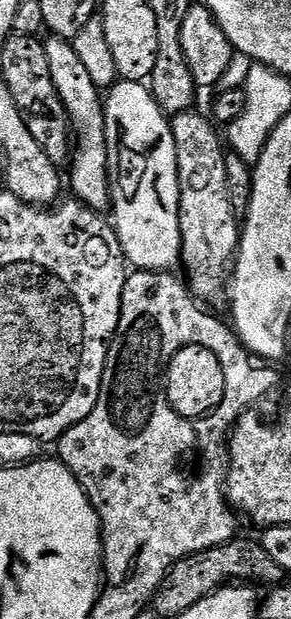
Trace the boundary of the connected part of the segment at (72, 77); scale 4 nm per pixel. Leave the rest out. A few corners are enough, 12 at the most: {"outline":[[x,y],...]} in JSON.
{"outline":[[44,40],[69,115],[72,198],[108,212],[105,99],[75,45]]}

